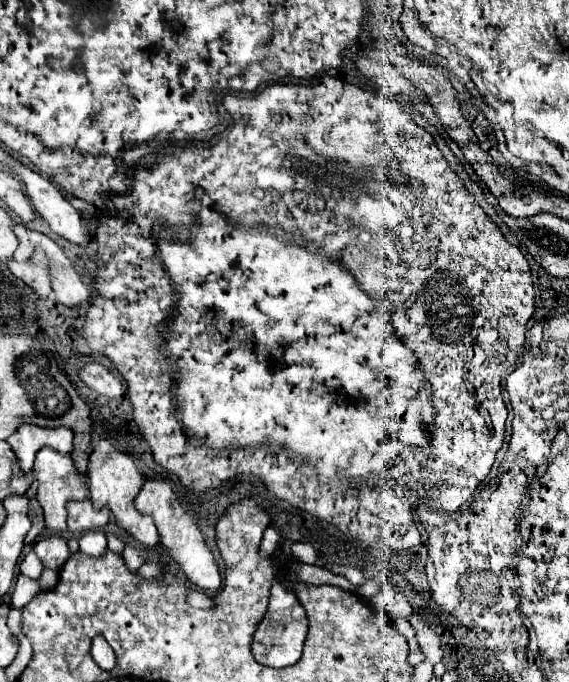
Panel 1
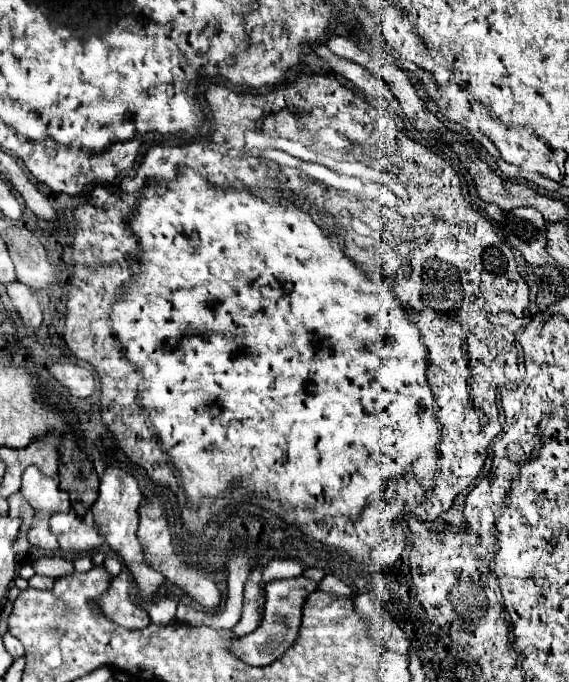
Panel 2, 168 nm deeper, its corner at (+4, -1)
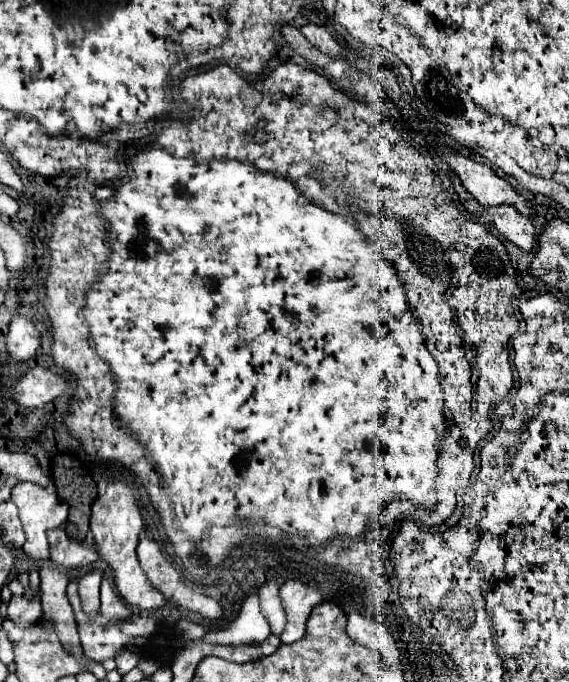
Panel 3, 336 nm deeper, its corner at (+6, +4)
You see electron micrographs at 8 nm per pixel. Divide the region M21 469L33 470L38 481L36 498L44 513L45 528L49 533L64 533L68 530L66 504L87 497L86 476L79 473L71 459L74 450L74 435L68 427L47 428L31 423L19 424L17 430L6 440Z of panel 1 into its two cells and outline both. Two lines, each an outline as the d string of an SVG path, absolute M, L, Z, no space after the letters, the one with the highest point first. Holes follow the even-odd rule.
M31 423L19 424L17 430L6 440L21 469L32 470L36 454L42 447L51 447L61 453L74 450L74 435L68 427L47 428Z
M42 447L36 454L33 472L38 481L36 498L44 513L45 528L49 533L64 533L68 530L66 519L66 504L72 500L82 500L87 497L88 484L86 476L79 473L71 459L72 452L61 453L51 447Z

